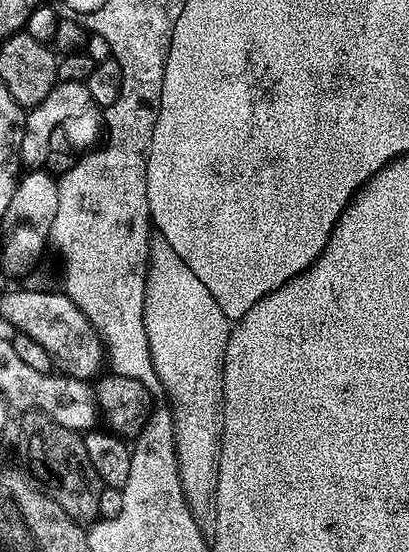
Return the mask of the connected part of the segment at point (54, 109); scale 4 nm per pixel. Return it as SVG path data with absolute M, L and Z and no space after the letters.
M59 81L32 109L26 110L23 122L23 138L19 155L22 164L27 167L43 167L48 163L47 156L51 153L51 140L55 132L63 128L67 141L78 151L87 151L100 140L101 137L101 109L95 104L93 95L89 95L86 84Z

